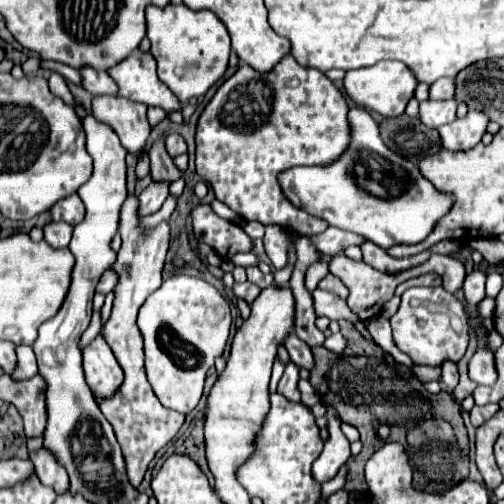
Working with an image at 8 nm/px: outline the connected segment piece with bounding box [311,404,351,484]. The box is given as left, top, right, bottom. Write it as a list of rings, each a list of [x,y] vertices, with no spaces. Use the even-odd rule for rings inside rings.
[[[325,404],[325,418],[327,418],[327,430],[329,430],[329,440],[325,442],[325,448],[321,456],[313,462],[313,478],[321,484],[337,476],[339,468],[347,462],[351,456],[349,452],[349,440],[341,432],[341,420],[337,416],[337,410],[329,404]]]

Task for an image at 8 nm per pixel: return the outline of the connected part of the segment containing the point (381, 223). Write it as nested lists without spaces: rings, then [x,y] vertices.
[[[355,106],[349,110],[347,118],[349,118],[349,136],[351,138],[349,138],[347,148],[335,162],[331,162],[327,166],[295,166],[295,168],[283,170],[279,174],[277,180],[279,180],[279,186],[285,194],[285,198],[293,206],[325,220],[329,226],[365,236],[367,240],[375,242],[381,248],[389,248],[395,244],[421,242],[433,230],[435,222],[443,214],[447,214],[447,208],[451,208],[453,198],[449,194],[439,194],[431,186],[431,182],[427,182],[419,174],[419,168],[415,164],[411,164],[403,156],[399,156],[399,154],[387,150],[387,146],[383,146],[383,140],[379,138],[377,122],[369,116],[367,110]]]

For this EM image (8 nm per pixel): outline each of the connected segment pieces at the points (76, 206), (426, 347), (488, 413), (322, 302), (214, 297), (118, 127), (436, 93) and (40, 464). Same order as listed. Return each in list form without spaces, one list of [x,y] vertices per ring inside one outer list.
[[[71,194],[71,198],[63,198],[51,208],[51,216],[53,220],[63,220],[75,226],[85,218],[85,206],[77,194]]]
[[[407,288],[401,296],[401,306],[391,318],[393,342],[405,352],[415,364],[425,366],[441,366],[443,362],[459,362],[469,344],[469,326],[463,304],[443,290],[437,288]]]
[[[489,403],[484,406],[473,406],[473,410],[471,410],[471,424],[475,428],[483,426],[483,422],[487,422],[499,409],[499,405],[494,403]]]
[[[315,290],[313,292],[313,300],[315,300],[315,312],[317,316],[325,316],[329,320],[357,320],[355,314],[351,314],[351,310],[347,308],[345,300],[341,300],[337,294],[327,292],[327,290]]]
[[[181,274],[171,276],[145,300],[143,308],[139,310],[137,326],[145,338],[145,372],[155,396],[165,408],[171,408],[183,414],[191,412],[203,396],[207,370],[215,366],[215,358],[223,354],[229,338],[231,310],[227,300],[221,296],[221,292],[215,286],[207,284],[201,278],[181,276]]]
[[[95,98],[93,100],[93,116],[111,126],[113,132],[123,142],[123,148],[141,158],[145,152],[145,142],[149,138],[151,126],[147,122],[147,106],[139,102],[131,102],[127,98]]]
[[[439,78],[435,84],[429,86],[429,98],[431,100],[447,100],[453,98],[455,86],[453,86],[453,78]]]
[[[43,446],[39,450],[33,450],[29,458],[31,458],[33,466],[35,466],[35,474],[39,476],[39,480],[45,486],[51,486],[57,494],[61,494],[63,490],[69,488],[67,470],[63,466],[59,466],[59,460],[55,458],[55,454],[51,450],[47,450]]]

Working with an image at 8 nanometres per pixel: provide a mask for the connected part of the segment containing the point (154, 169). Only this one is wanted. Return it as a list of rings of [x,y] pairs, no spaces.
[[[163,140],[153,142],[153,146],[149,148],[149,160],[151,160],[151,180],[153,182],[175,182],[183,176],[183,172],[175,166],[173,158],[167,154]]]

